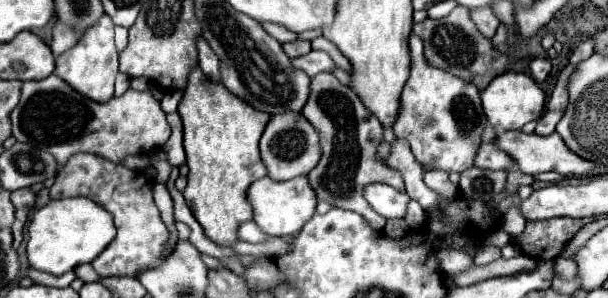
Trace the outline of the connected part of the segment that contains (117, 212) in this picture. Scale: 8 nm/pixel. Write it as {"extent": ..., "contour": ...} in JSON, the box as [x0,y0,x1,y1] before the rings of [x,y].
{"extent":[49,152,169,276],"contour":[[[79,152],[59,170],[49,196],[53,200],[85,196],[101,204],[113,216],[117,236],[113,244],[109,244],[109,248],[105,248],[105,252],[93,260],[93,268],[99,276],[135,276],[137,270],[157,268],[163,262],[161,256],[165,252],[169,232],[153,202],[153,182],[143,172],[129,170],[123,164],[113,164],[101,156]]]}

